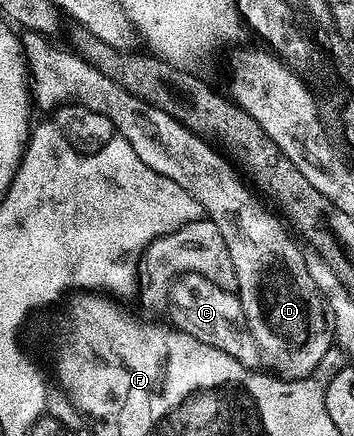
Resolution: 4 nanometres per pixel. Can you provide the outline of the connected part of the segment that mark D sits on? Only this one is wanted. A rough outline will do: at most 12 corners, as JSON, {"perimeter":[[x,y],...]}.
{"perimeter":[[24,31],[29,92],[113,122],[221,230],[262,363],[333,348],[304,253],[198,132]]}

